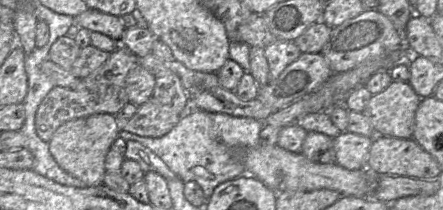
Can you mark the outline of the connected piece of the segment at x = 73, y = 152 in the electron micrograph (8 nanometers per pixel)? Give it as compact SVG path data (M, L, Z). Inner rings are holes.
M94 114L70 120L55 131L48 142L49 150L58 165L70 175L80 179L86 187L100 185L106 173L106 155L119 132L116 118L111 114Z

